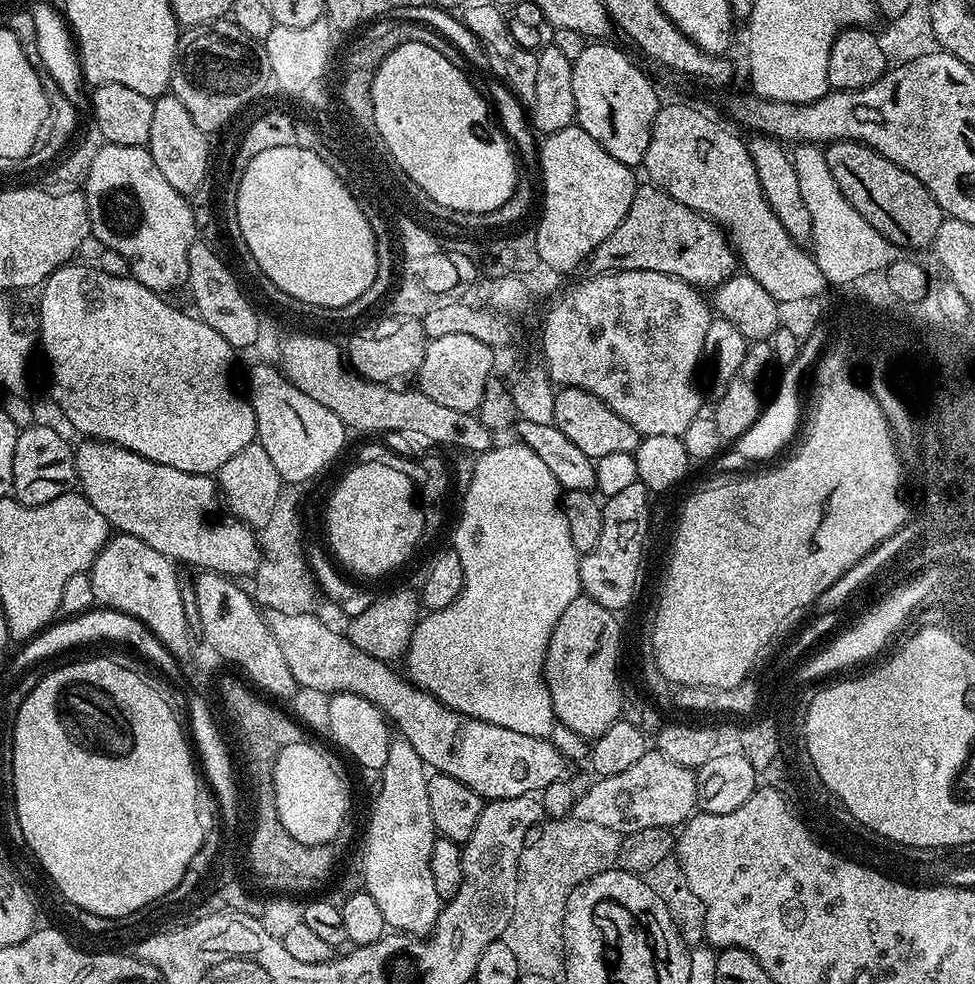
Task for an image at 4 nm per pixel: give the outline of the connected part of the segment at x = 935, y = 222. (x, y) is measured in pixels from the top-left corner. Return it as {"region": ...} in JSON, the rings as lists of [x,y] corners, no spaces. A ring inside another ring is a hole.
{"region":[[[835,140],[824,148],[824,157],[846,202],[850,202],[850,206],[854,206],[854,210],[858,210],[858,214],[862,214],[862,218],[866,218],[866,222],[874,226],[878,234],[882,234],[882,238],[900,250],[931,249],[935,245],[936,235],[946,214],[930,190],[926,190],[926,186],[922,186],[914,174],[902,170],[902,166],[882,158],[872,148],[857,144],[855,140]]]}

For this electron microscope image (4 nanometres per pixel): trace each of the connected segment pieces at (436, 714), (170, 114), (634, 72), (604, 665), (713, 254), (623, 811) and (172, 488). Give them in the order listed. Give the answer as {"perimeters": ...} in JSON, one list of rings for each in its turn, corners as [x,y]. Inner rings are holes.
{"perimeters":[[[[274,609],[265,611],[263,615],[270,634],[286,653],[290,674],[296,679],[299,687],[325,694],[349,692],[366,698],[371,704],[378,706],[390,721],[391,727],[399,735],[404,736],[406,742],[414,746],[414,750],[418,750],[418,758],[422,758],[422,762],[433,773],[458,778],[458,782],[470,786],[470,790],[477,792],[485,801],[540,794],[551,783],[563,781],[568,776],[566,774],[570,761],[553,746],[551,739],[518,734],[518,730],[506,730],[506,726],[487,724],[478,718],[446,707],[438,698],[413,684],[403,671],[395,672],[392,669],[395,667],[389,661],[370,658],[370,654],[362,654],[362,650],[358,650],[358,646],[350,643],[343,631],[335,632],[326,621],[319,620],[318,615],[282,614]]],[[[165,94],[155,97],[154,118],[150,121],[150,138],[147,142],[148,153],[154,158],[154,166],[166,177],[166,182],[174,186],[183,196],[191,197],[204,184],[208,176],[209,133],[198,128],[190,113],[176,96]]],[[[608,42],[585,43],[581,56],[572,61],[572,85],[574,86],[575,123],[580,125],[610,158],[618,158],[627,168],[636,170],[646,158],[646,146],[650,146],[650,134],[656,112],[662,107],[662,100],[656,97],[656,88],[648,81],[648,76],[623,52]]],[[[581,594],[562,610],[562,618],[558,618],[550,634],[544,655],[544,681],[557,721],[570,726],[574,734],[595,738],[606,734],[606,730],[620,719],[616,714],[619,700],[613,679],[613,657],[619,654],[616,633],[622,624],[616,620],[619,620],[617,613]]],[[[644,182],[637,187],[626,218],[622,218],[614,234],[594,250],[591,264],[591,271],[596,274],[654,270],[682,278],[701,290],[715,290],[737,271],[738,257],[720,225],[701,212],[690,210],[690,206],[682,206],[678,198],[666,194],[655,184]]],[[[655,750],[638,758],[638,762],[622,770],[622,774],[602,776],[595,782],[597,784],[590,785],[584,793],[579,793],[574,809],[589,821],[599,821],[622,832],[650,824],[675,829],[697,811],[695,771],[670,762],[670,758]]],[[[88,438],[80,443],[84,444],[77,443],[74,448],[79,491],[117,533],[138,538],[146,542],[146,546],[158,550],[158,554],[196,570],[219,572],[221,576],[229,578],[248,578],[256,571],[261,560],[257,533],[235,516],[222,511],[218,485],[211,475],[199,476],[193,472],[174,470],[174,466],[150,462],[150,458],[142,458],[122,446],[102,440]]]]}

